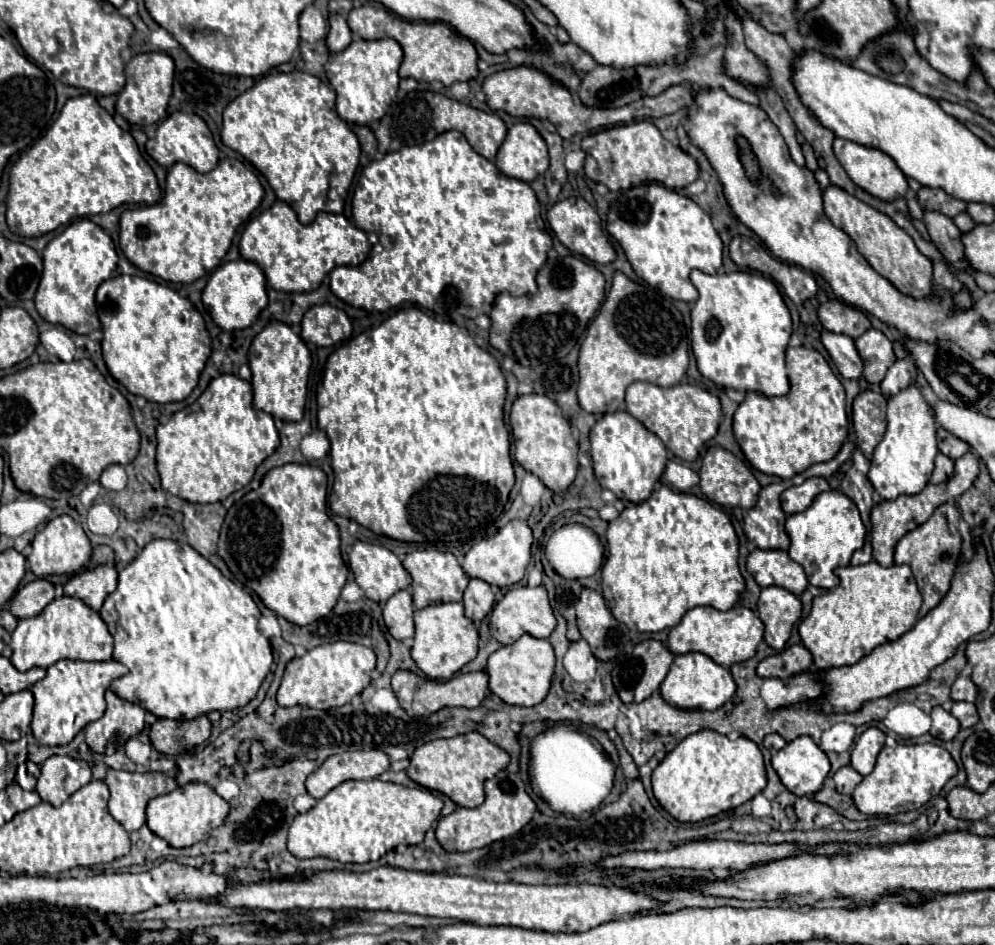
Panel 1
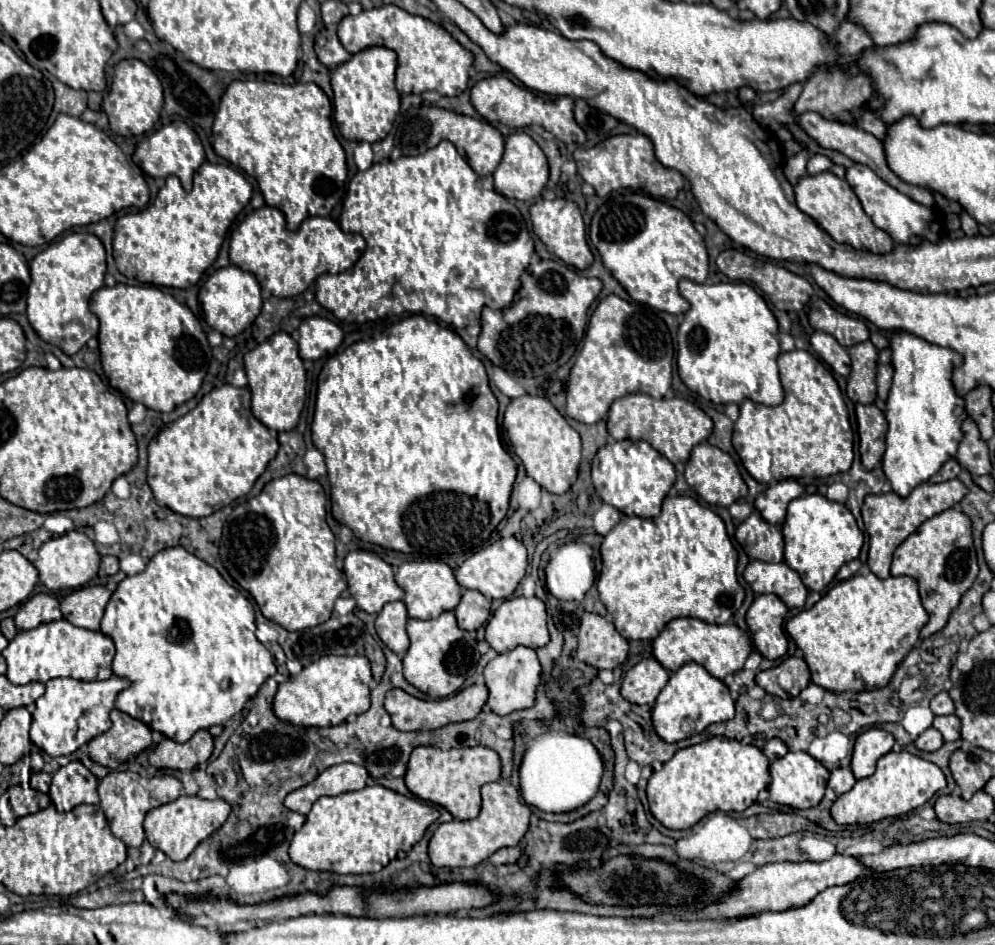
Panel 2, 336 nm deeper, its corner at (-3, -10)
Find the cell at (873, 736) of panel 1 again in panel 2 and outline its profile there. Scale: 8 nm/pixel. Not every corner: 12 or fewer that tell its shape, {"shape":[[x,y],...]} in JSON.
{"shape":[[882,728],[864,730],[854,744],[856,780],[876,772],[880,756],[890,752],[894,736]]}

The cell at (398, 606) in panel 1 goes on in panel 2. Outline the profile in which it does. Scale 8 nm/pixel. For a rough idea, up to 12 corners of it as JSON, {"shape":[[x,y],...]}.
{"shape":[[388,602],[376,618],[380,640],[400,658],[410,646],[404,602]]}

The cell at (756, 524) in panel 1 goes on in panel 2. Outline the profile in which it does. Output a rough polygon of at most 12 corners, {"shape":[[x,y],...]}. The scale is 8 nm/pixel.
{"shape":[[754,510],[738,528],[744,552],[762,562],[784,560],[784,538]]}

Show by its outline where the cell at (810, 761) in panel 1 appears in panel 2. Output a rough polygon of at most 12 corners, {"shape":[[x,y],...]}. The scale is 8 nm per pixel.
{"shape":[[806,752],[770,764],[770,800],[802,810],[830,772]]}

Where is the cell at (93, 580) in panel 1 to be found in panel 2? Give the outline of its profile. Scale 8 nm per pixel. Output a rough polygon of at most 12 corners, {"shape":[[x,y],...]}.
{"shape":[[106,586],[70,592],[60,612],[68,622],[100,630],[112,592]]}

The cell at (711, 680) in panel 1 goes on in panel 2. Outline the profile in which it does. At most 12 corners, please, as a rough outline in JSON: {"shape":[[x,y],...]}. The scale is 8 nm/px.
{"shape":[[696,662],[670,674],[652,708],[666,742],[734,718],[722,680]]}

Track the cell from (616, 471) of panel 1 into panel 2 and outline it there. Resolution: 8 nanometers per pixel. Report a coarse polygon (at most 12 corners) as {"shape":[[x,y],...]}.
{"shape":[[616,440],[592,460],[598,496],[654,518],[676,480],[642,440]]}

